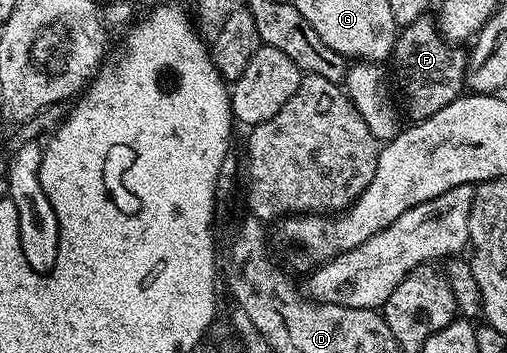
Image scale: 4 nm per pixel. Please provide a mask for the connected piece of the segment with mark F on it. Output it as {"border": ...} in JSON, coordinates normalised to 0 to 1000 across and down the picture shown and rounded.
{"border":[[[854,48],[830,51],[787,82],[785,105],[777,113],[775,176],[777,210],[785,218],[781,255],[789,269],[791,297],[797,312],[801,297],[817,346],[860,329],[868,306],[892,295],[892,283],[899,283],[913,263],[919,241],[921,144],[882,119]]]}

